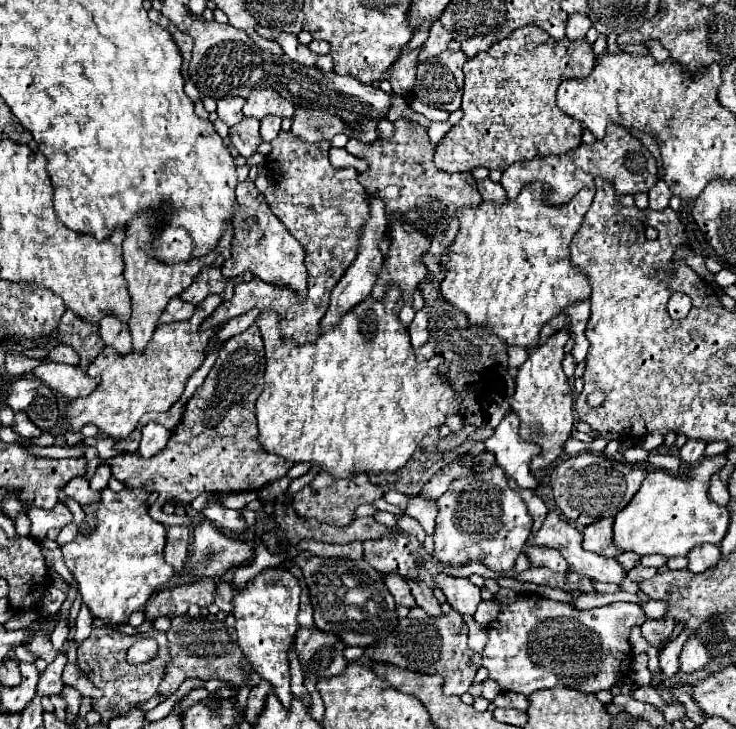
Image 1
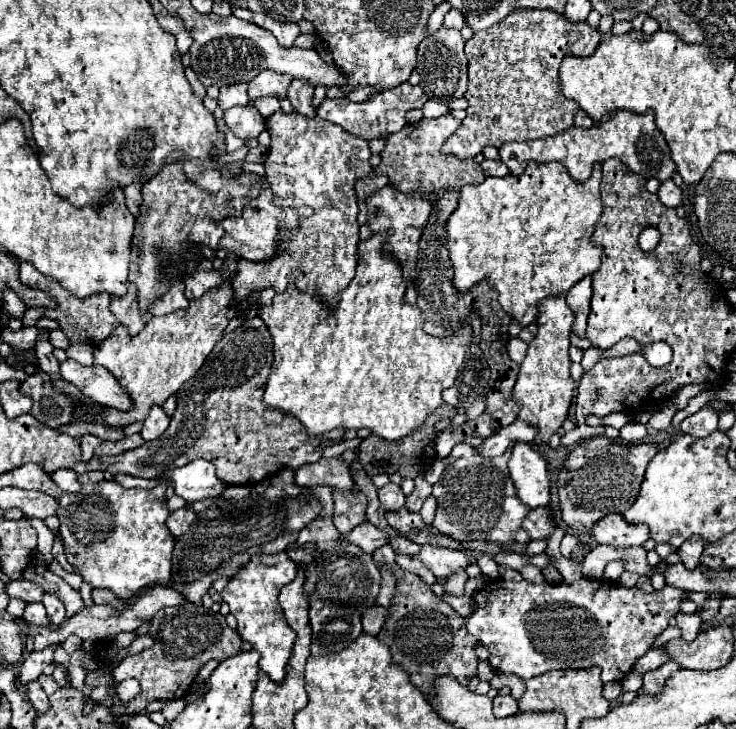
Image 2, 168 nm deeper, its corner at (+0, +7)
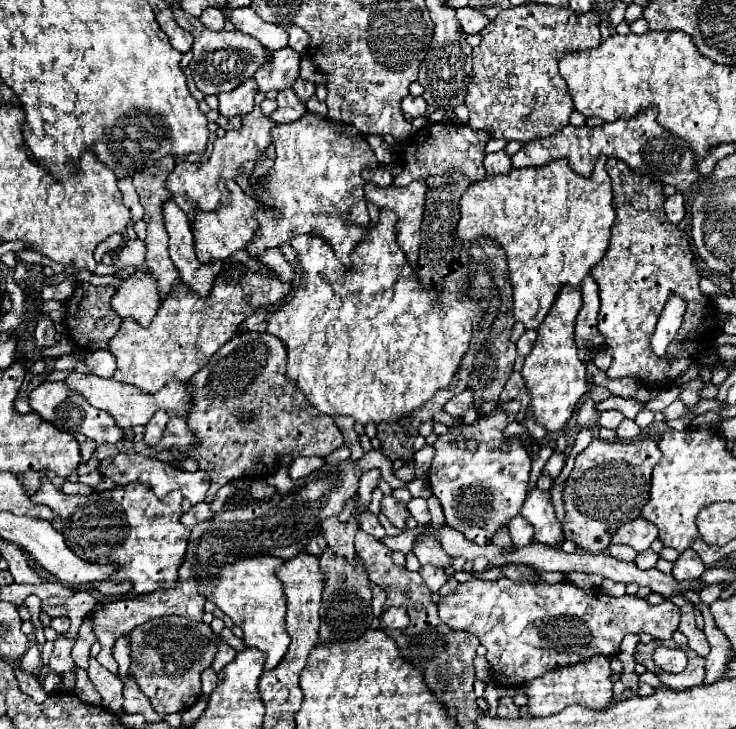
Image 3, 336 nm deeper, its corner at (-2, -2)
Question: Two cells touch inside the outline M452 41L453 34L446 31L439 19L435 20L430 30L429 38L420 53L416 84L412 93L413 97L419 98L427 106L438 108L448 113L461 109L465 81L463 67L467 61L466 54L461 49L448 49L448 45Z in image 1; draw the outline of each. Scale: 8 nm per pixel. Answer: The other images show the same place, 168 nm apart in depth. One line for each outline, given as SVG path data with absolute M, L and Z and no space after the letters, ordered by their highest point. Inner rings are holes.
M439 19L435 20L435 23L430 30L429 38L423 45L419 62L423 62L424 59L434 57L437 54L440 54L440 52L448 49L448 45L452 41L453 34L446 31Z
M446 49L419 62L412 96L448 113L461 109L466 61L461 49Z

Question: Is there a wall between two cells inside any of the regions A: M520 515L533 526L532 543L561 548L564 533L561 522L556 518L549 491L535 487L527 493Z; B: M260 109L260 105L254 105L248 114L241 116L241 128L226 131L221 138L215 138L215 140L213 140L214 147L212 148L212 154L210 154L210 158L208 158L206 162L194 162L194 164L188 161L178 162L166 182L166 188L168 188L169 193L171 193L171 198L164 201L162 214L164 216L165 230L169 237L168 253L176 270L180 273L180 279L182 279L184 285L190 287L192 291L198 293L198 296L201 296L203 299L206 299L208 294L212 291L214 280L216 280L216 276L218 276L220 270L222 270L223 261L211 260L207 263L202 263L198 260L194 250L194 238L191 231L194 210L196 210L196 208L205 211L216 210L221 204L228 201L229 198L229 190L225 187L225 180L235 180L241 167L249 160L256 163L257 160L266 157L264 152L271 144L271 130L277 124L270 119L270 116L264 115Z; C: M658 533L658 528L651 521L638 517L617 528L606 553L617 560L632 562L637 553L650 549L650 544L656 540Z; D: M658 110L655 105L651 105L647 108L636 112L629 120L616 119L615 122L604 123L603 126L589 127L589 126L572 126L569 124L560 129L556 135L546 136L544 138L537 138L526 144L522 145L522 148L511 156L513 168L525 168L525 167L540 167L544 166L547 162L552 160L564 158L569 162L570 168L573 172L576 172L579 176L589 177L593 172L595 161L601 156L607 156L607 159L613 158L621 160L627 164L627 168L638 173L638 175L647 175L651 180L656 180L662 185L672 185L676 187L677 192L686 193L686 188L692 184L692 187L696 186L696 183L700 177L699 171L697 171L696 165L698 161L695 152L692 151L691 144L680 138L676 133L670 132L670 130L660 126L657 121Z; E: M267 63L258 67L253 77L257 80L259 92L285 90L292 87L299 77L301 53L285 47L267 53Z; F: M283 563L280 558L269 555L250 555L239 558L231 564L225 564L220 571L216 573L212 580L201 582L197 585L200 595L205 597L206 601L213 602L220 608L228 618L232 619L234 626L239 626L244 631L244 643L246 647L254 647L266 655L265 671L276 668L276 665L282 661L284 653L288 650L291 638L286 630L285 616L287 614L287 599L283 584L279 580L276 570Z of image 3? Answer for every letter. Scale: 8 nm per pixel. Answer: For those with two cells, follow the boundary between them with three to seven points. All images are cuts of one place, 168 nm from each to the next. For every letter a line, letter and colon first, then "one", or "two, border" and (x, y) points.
A: one
B: two, border (171, 198), (186, 214), (190, 223)
C: two, border (611, 544), (627, 544), (636, 553)
D: one
E: one
F: one

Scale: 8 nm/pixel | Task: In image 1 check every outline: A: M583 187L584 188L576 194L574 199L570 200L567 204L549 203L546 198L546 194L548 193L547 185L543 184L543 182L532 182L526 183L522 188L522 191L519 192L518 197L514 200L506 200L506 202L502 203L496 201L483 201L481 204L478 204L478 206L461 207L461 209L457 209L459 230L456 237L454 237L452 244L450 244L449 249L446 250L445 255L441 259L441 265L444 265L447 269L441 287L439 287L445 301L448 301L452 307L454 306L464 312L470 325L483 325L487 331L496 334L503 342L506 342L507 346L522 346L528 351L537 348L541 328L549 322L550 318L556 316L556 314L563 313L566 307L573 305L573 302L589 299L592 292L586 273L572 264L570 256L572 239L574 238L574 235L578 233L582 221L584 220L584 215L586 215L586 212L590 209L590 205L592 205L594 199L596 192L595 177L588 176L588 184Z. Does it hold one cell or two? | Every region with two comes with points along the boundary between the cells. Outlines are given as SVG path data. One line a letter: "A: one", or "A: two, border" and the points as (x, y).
A: one

